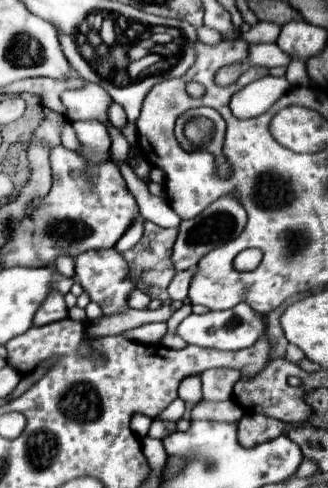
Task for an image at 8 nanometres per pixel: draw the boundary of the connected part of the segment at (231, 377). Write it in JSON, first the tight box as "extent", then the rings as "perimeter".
{"extent":[202,368,242,400],"perimeter":[[[212,368],[202,372],[202,392],[206,400],[230,400],[232,386],[240,380],[242,372],[234,368]]]}

